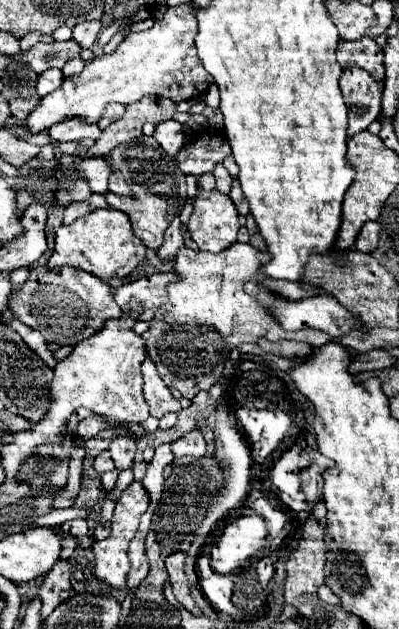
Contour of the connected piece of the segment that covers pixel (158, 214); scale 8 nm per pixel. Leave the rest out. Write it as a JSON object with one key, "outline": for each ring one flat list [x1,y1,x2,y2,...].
{"outline":[[140,136,134,142,130,142,130,146,128,144,116,146,108,154,108,164,122,172,122,176,126,178,134,192,134,196,116,196,108,192,106,194,108,204,128,214,134,234,144,242,146,248,158,250,164,242,164,230,170,226,174,216,180,214,180,208,184,208,188,198,184,172,178,170,174,156,158,148,158,142,152,136]]}

